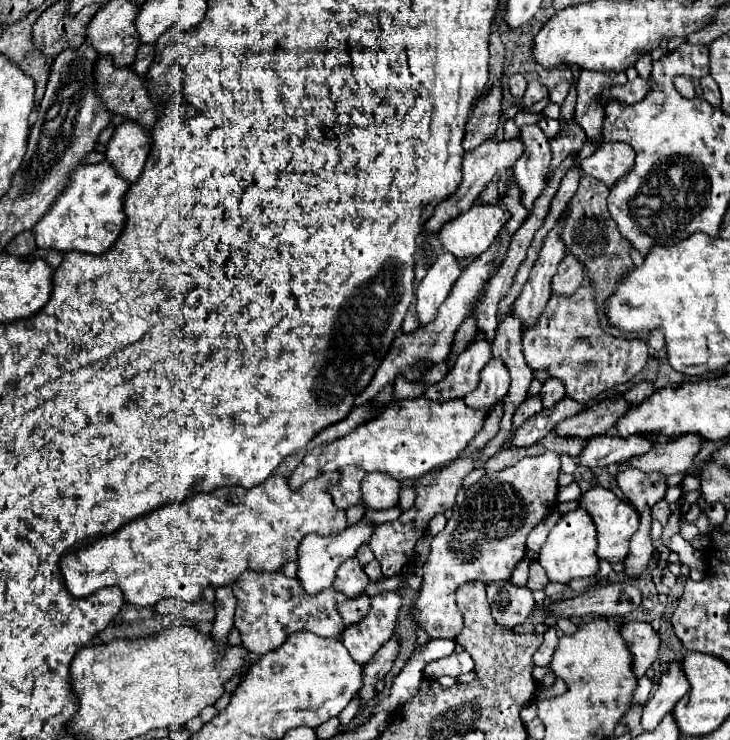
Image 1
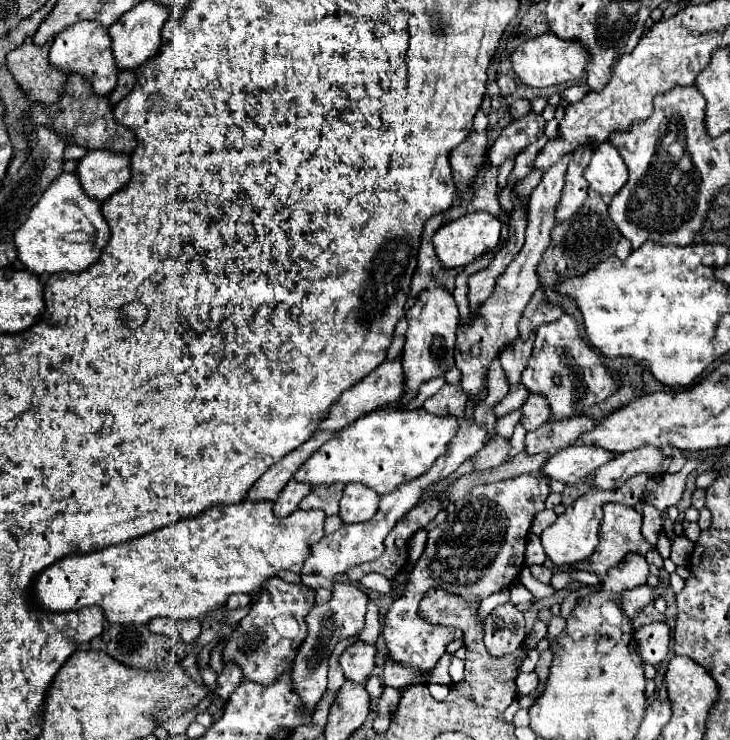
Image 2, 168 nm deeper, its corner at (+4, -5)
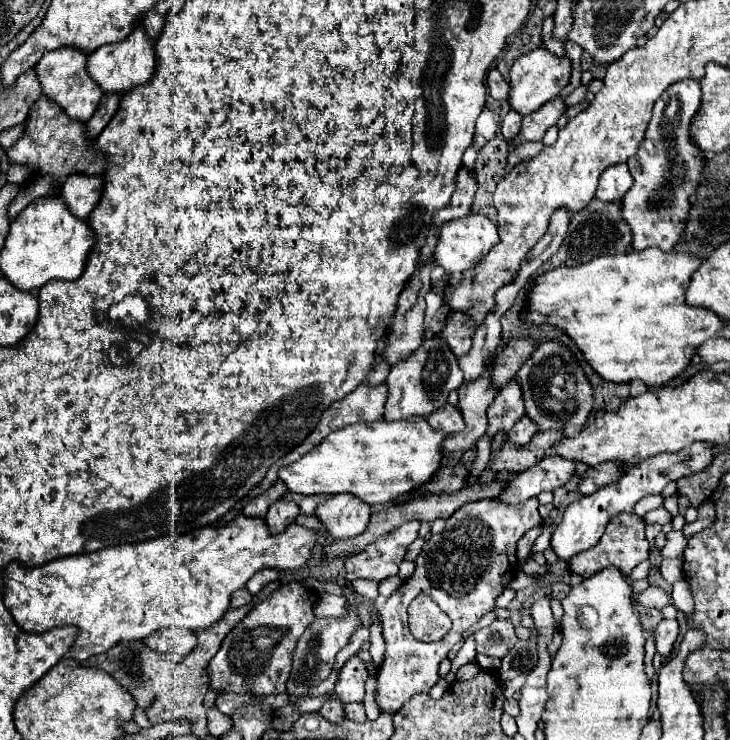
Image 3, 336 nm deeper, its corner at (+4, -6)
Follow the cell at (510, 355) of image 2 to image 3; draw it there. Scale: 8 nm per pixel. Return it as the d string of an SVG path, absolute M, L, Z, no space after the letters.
M511 380L505 388L501 388L499 396L495 396L493 404L487 408L487 436L495 438L499 432L509 432L513 424L525 414L523 402L521 402L521 388Z

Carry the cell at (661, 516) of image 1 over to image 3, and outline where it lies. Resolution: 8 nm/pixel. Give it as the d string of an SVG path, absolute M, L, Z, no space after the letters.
M657 508L657 510L653 510L653 512L649 512L647 516L645 516L645 522L657 522L657 524L667 524L667 522L671 522L671 514L665 510L665 508Z

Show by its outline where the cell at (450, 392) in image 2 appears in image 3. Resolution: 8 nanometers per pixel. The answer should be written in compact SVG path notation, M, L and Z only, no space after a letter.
M445 404L445 408L433 412L433 416L427 422L437 432L445 432L447 436L457 434L457 432L461 432L465 428L465 422L463 422L463 416L461 416L459 408L451 406L451 404Z

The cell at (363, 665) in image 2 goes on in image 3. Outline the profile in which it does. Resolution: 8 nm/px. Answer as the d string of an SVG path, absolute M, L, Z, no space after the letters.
M351 656L343 666L339 680L335 682L335 694L341 702L363 702L365 680L367 680L365 662L359 656Z

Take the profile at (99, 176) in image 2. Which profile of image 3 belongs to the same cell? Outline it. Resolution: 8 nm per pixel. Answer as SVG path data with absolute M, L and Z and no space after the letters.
M73 174L63 182L61 198L65 200L69 212L81 220L87 220L89 212L95 208L103 192L103 180L99 176Z

